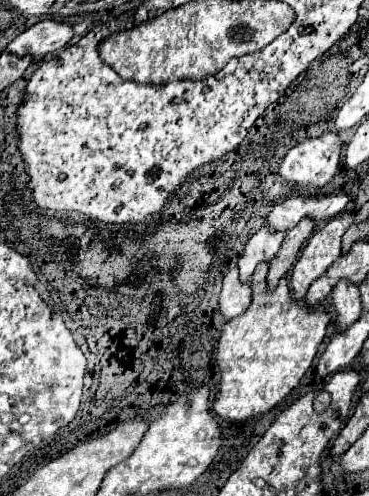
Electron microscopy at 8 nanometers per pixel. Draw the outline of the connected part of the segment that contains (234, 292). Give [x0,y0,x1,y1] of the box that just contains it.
[219,269,251,321]

